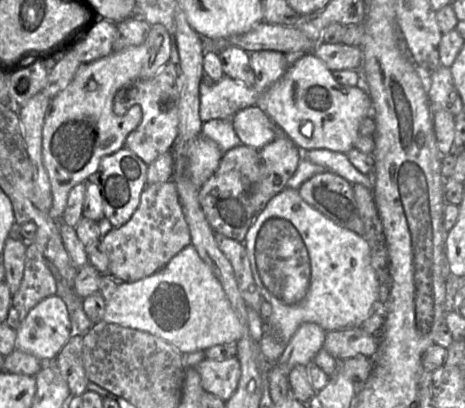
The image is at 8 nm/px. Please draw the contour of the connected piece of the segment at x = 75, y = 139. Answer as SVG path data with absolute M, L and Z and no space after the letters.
M161 24L152 25L148 36L146 37L145 41L141 45L131 46L119 52L112 52L108 56L100 58L98 60L94 60L92 62L81 64L80 67L77 69L73 79L70 81L70 83L64 89L62 89L55 97L53 97L50 100L50 103L45 113L44 125L43 125L43 131L42 131L42 157L43 157L44 167L48 173L49 181L51 184L52 207L51 207L49 215L56 223L60 224L63 222L63 214L64 214L64 210L67 204L68 195L71 189L79 183L89 181L90 176L97 171L102 158L104 158L105 156L111 155L115 153L116 151L118 151L119 149L123 148L125 139L127 138L127 136L134 129L136 129L137 126L141 122L142 108L139 104L134 104L134 105L131 105L130 107L127 107L127 105L131 101L127 102L123 106L122 111L120 109L114 112L113 103L114 103L115 94L121 88L124 88L124 86L127 85L128 83L132 83L135 80L148 80L152 78L155 74L157 74L162 69L162 67L164 67L164 65L167 62L170 61L170 55L171 55L171 39L170 39L170 35L168 31Z

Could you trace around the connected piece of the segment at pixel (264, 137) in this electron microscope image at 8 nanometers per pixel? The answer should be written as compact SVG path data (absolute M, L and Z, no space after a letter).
M256 105L238 111L232 125L242 144L261 149L279 135L280 128Z

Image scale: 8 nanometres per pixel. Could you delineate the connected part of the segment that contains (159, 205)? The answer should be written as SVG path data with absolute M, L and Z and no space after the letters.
M171 178L147 185L130 220L113 228L100 241L109 258L109 273L118 282L135 282L166 266L176 254L191 244L174 180Z

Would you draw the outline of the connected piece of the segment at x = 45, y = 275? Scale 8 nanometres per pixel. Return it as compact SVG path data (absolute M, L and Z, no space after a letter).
M35 242L27 245L23 278L18 291L12 295L5 321L15 331L35 305L56 294L56 281L47 262Z

